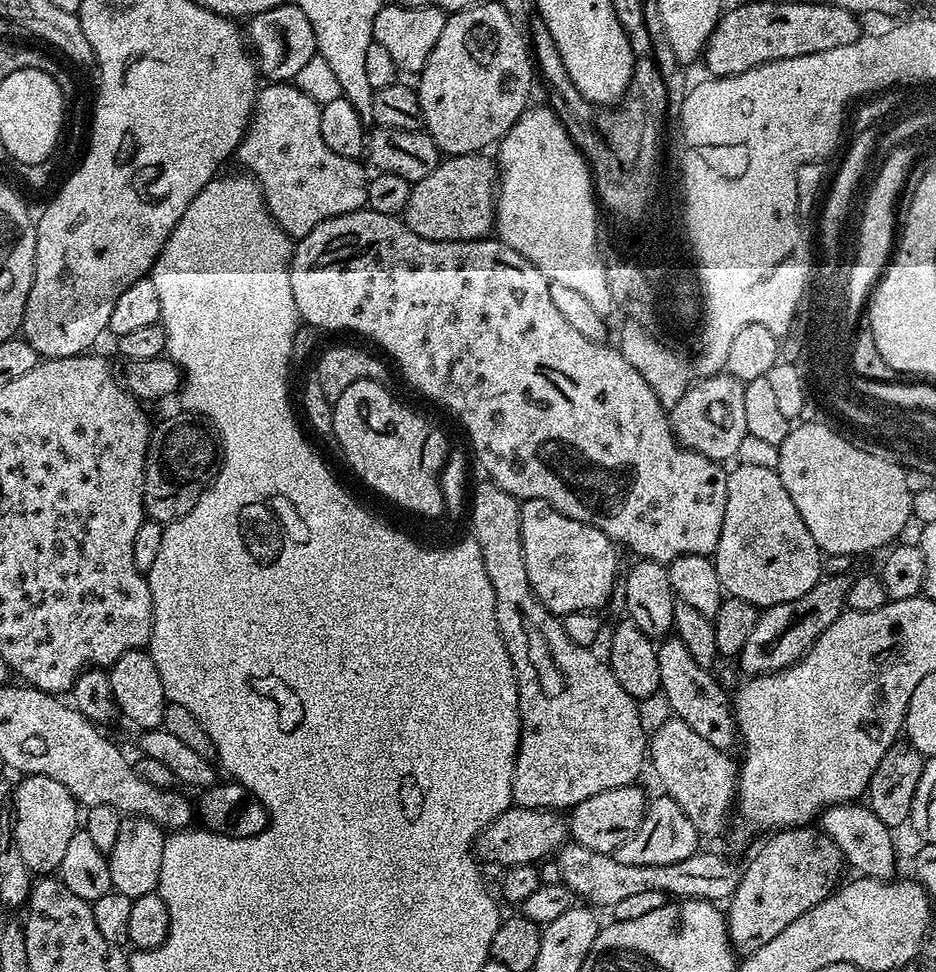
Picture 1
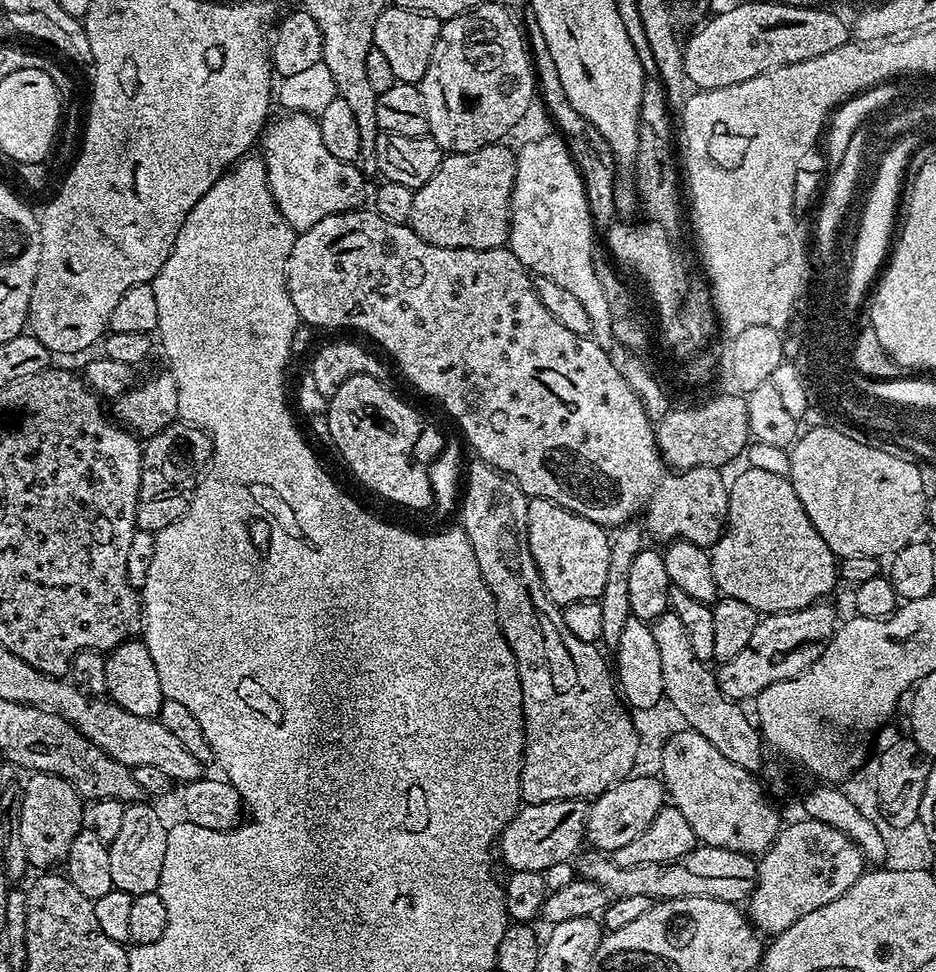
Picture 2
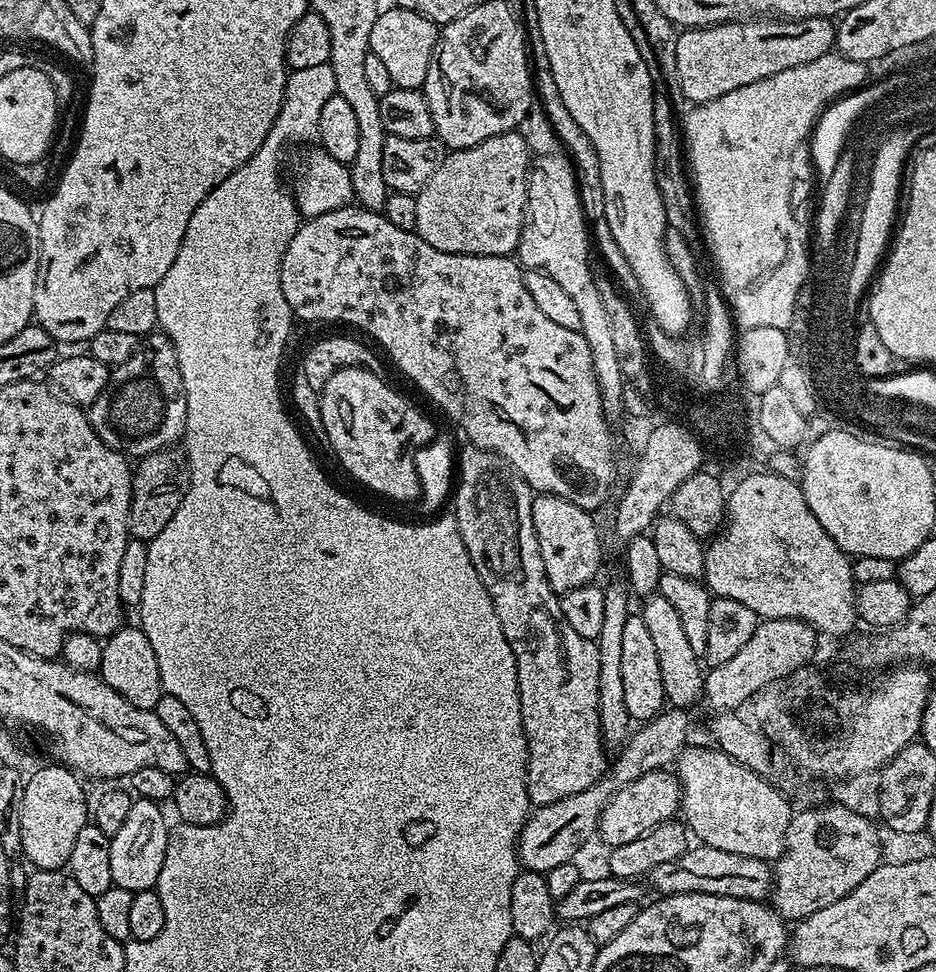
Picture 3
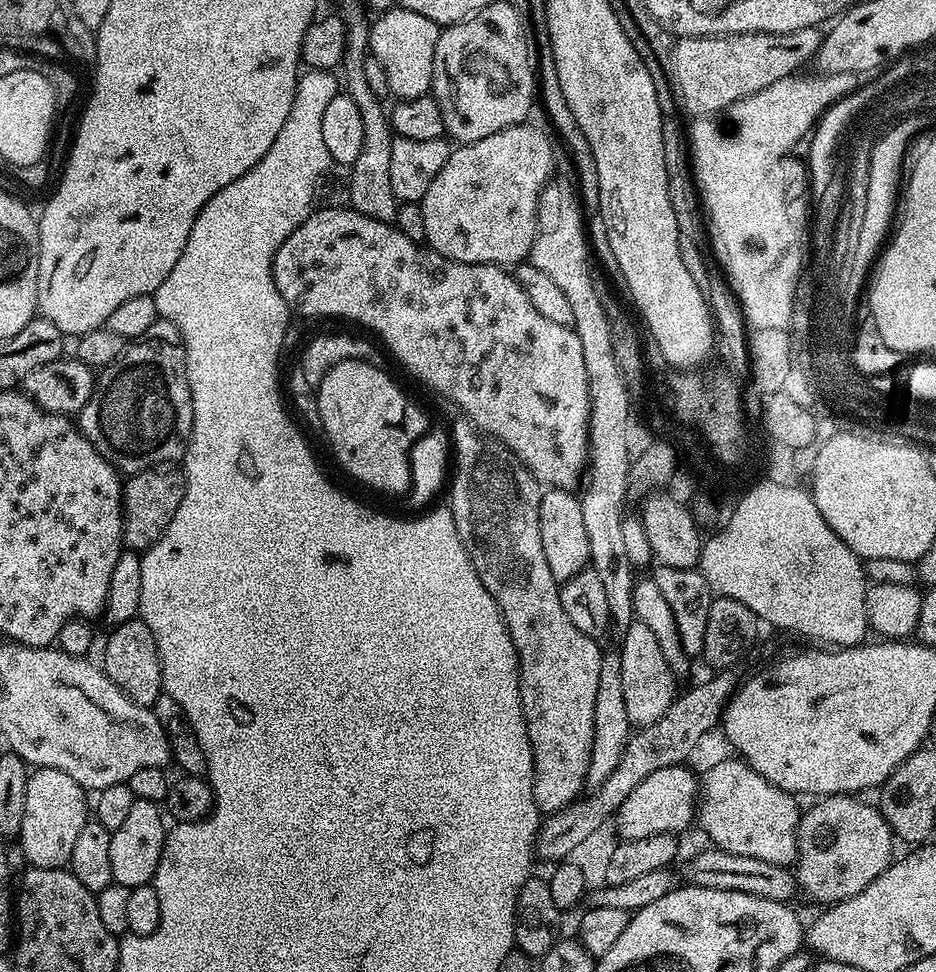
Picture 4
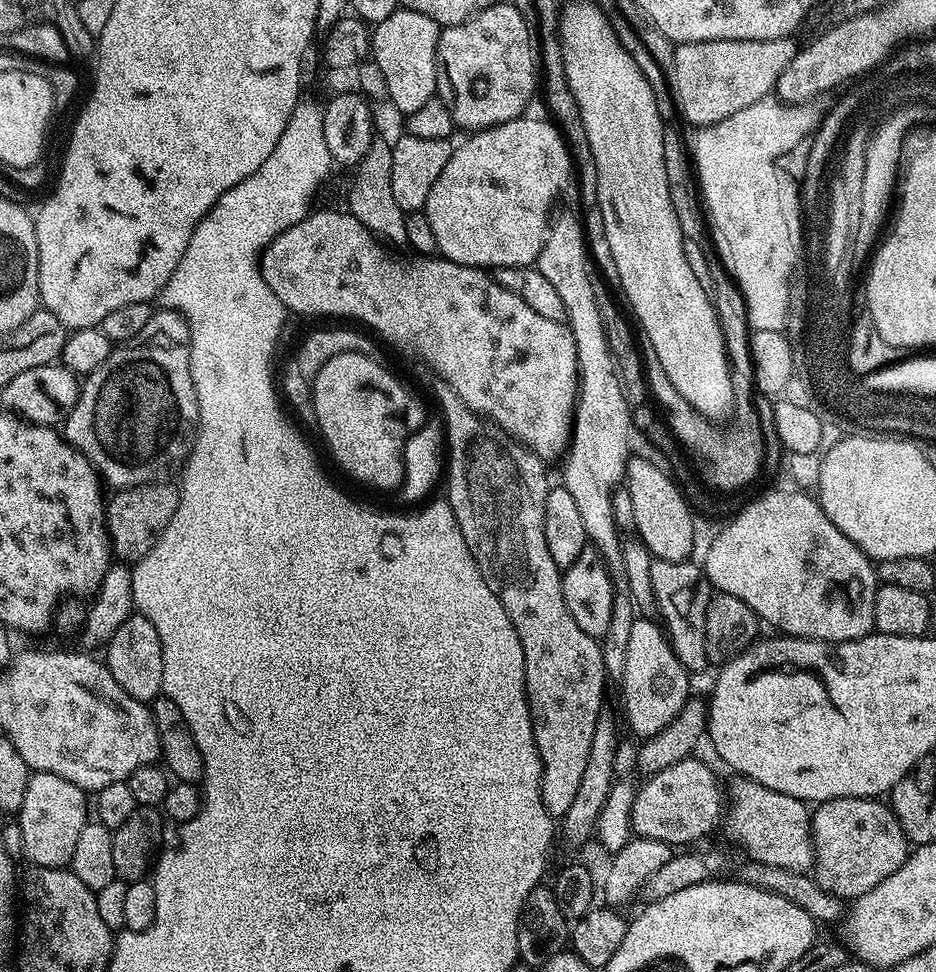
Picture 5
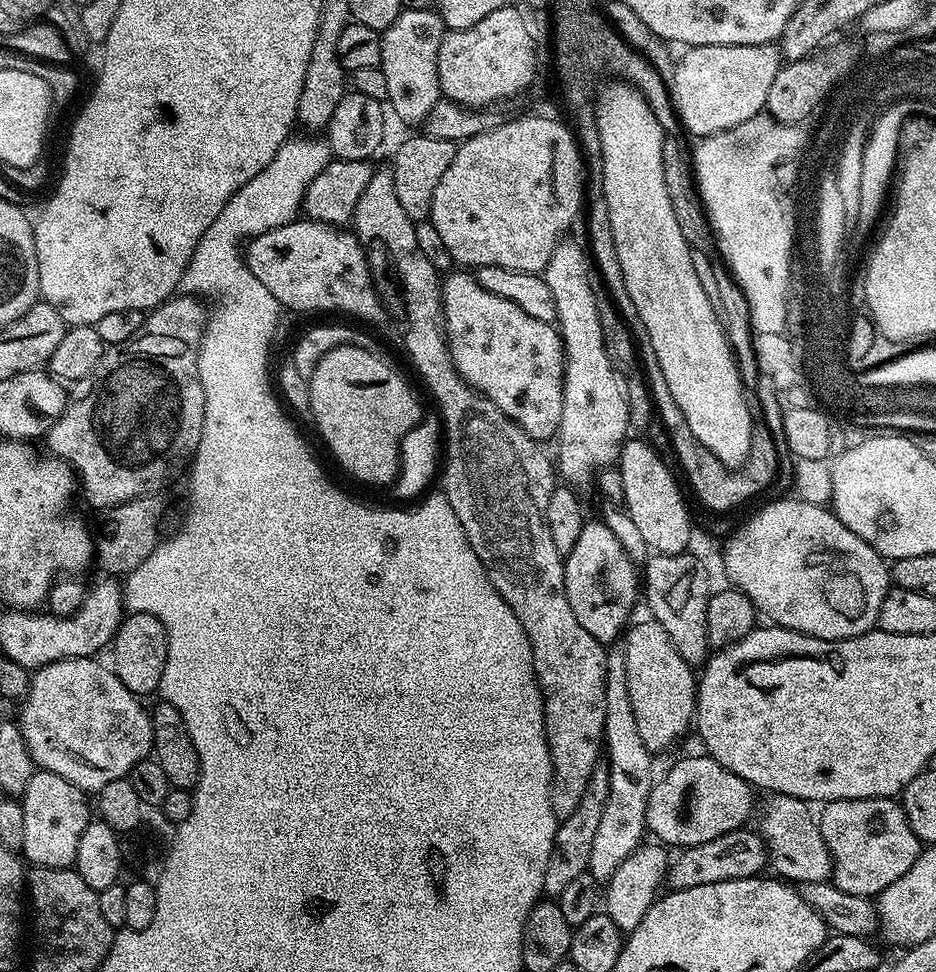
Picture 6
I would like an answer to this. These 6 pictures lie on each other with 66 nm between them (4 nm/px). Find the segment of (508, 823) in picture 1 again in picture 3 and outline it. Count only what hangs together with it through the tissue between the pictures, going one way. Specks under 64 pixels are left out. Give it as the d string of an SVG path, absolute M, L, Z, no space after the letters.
M669 707L654 719L641 723L629 735L624 747L615 753L616 760L614 756L608 771L601 780L594 782L594 786L586 786L586 790L578 790L578 794L570 794L570 798L541 804L531 811L517 840L519 865L525 871L546 873L561 864L571 862L580 846L597 835L602 810L619 788L624 788L646 774L675 765L676 757L689 743L688 714L687 711L679 708Z

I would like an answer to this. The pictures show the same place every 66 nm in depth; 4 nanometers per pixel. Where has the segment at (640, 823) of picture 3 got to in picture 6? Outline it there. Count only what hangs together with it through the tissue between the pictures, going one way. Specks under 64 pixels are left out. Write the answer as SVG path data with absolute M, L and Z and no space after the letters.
M699 755L678 761L661 780L659 777L653 783L646 806L647 831L651 835L653 832L659 843L676 850L714 842L714 838L722 838L722 834L741 831L756 804L752 785L726 770L726 766L712 756Z

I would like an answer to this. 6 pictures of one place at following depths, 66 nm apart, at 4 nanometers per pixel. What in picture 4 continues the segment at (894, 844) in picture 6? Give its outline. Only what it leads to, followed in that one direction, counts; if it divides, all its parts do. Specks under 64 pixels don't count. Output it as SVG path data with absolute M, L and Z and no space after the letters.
M852 794L842 796L825 796L817 799L812 809L805 811L800 817L800 825L796 831L796 863L794 875L796 887L820 906L831 906L846 898L854 898L854 894L862 894L878 874L882 874L891 866L894 859L892 844L894 837L886 818L875 803L867 804L864 798Z

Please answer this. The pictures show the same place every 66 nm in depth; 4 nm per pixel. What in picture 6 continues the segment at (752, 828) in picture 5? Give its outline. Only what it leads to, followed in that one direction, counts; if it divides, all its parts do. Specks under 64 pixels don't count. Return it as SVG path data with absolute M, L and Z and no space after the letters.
M775 794L767 799L758 831L768 846L771 871L796 886L828 880L832 874L832 855L822 838L819 819L808 809L809 801Z

